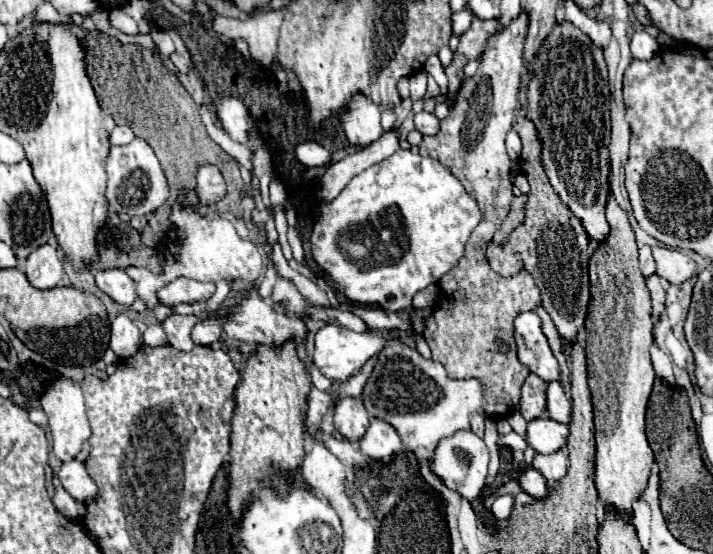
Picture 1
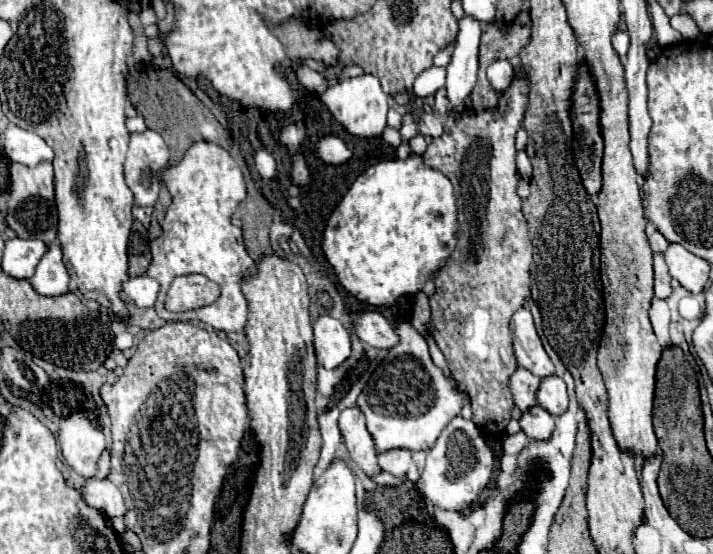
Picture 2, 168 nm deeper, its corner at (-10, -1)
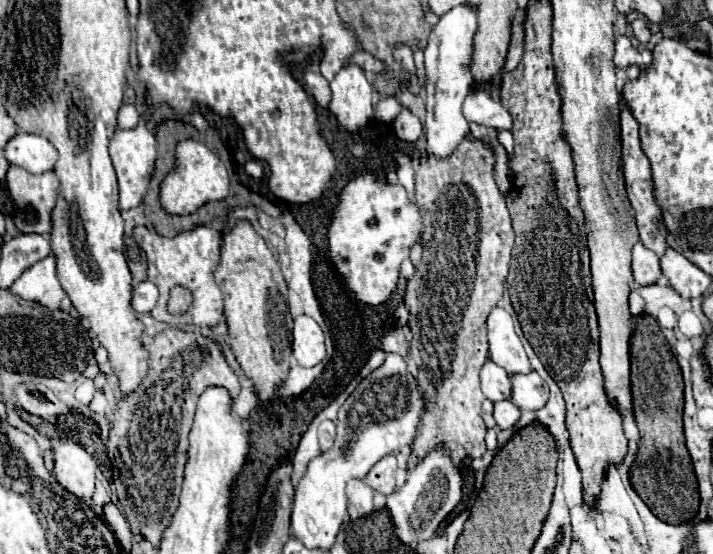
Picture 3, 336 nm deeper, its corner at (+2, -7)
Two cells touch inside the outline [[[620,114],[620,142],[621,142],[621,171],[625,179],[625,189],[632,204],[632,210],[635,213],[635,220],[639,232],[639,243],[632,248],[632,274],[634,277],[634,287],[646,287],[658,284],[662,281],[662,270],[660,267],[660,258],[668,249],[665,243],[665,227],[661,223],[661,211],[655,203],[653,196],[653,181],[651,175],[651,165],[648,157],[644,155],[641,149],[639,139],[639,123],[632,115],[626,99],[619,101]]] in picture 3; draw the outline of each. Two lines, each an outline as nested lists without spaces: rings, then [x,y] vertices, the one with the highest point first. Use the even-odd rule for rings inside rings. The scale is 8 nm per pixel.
[[[621,98],[619,105],[619,123],[621,129],[621,171],[623,171],[625,179],[625,189],[629,201],[632,204],[632,210],[635,213],[635,220],[639,232],[639,242],[642,242],[642,245],[644,245],[646,249],[654,252],[658,258],[662,258],[662,255],[664,255],[664,252],[666,252],[666,249],[669,247],[667,243],[665,243],[665,227],[663,223],[661,223],[661,211],[658,208],[658,205],[656,205],[653,196],[653,181],[650,161],[641,149],[639,123],[637,123],[636,118],[632,115],[628,102],[626,102],[626,99]]]
[[[642,242],[632,248],[632,274],[634,287],[646,287],[662,281],[660,258],[654,252],[646,249]]]

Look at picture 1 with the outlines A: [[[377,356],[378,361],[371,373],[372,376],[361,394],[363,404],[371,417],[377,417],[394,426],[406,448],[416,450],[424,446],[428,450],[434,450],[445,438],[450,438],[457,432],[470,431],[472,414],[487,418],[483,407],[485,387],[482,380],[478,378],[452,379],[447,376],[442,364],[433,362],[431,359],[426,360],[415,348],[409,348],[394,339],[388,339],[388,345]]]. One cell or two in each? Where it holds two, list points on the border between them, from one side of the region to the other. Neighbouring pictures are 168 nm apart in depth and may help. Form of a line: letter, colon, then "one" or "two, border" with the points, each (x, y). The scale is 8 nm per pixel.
A: one

